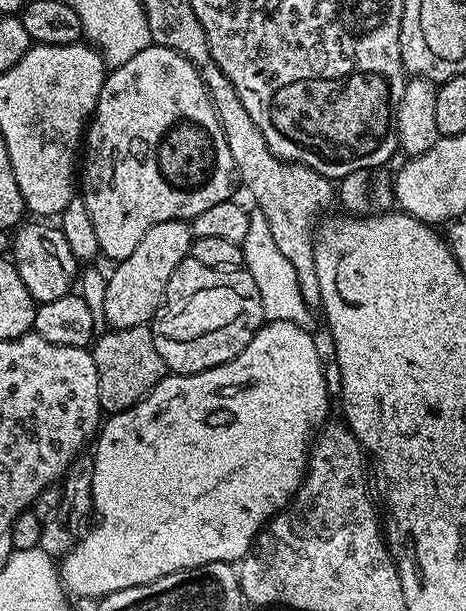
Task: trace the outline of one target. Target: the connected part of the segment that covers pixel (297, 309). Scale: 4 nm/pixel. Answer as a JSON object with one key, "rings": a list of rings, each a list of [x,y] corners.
{"rings":[[[256,208],[250,210],[248,236],[240,243],[244,269],[256,280],[260,292],[262,317],[266,322],[291,322],[297,326],[309,327],[311,307],[307,306],[304,296],[300,296],[300,280],[296,280],[296,268],[281,253],[272,232],[268,229],[268,220]]]}

